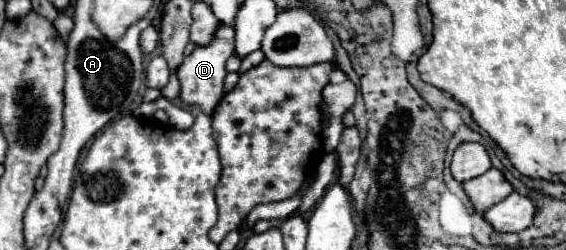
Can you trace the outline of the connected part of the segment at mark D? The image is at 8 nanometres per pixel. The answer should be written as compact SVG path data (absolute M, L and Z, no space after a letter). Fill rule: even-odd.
M219 24L217 30L215 30L215 38L211 40L211 44L207 46L195 46L195 50L185 56L183 64L179 66L177 70L177 76L179 76L179 82L181 82L181 100L183 102L195 102L199 106L199 110L207 116L213 116L217 104L221 102L223 98L223 86L225 86L225 76L227 76L227 70L225 70L225 62L227 58L235 52L235 46L233 46L233 26L229 24Z

